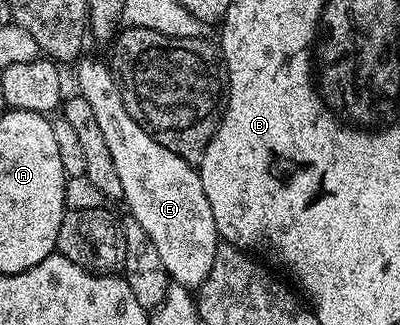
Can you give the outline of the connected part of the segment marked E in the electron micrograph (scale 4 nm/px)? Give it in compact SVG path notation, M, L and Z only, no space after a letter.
M83 57L74 64L75 83L79 86L78 94L83 102L93 109L93 117L97 117L97 129L105 137L105 145L109 145L109 153L113 157L113 165L117 169L117 177L121 177L123 190L122 202L127 203L126 210L143 222L145 233L149 233L149 241L157 245L157 253L161 257L161 268L171 274L170 282L180 287L197 289L209 277L209 269L213 265L213 257L221 245L221 236L213 209L209 205L209 195L201 185L198 170L187 160L182 159L173 149L165 149L125 109L125 101L119 92L119 82L115 80L115 73L106 62L99 59Z

